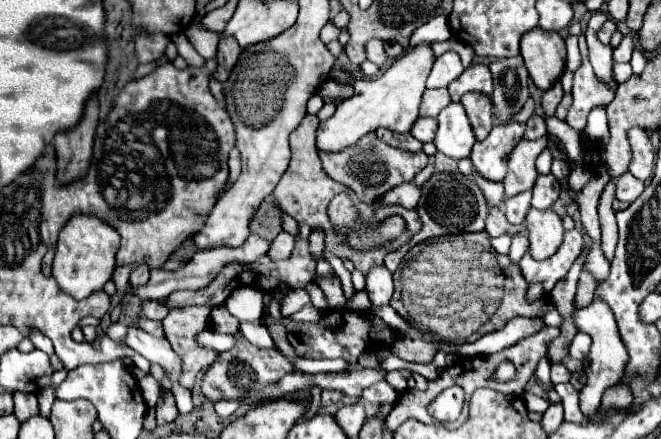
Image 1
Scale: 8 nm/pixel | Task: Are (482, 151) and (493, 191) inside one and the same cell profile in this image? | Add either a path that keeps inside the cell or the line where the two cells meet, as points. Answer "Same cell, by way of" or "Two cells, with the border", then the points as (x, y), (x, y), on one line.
Two cells, with the border (474, 169), (482, 177), (484, 177), (484, 179), (502, 183)

